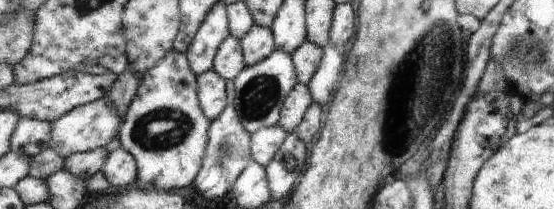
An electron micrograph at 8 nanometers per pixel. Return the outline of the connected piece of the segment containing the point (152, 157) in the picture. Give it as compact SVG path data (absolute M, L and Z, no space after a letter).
M169 52L153 66L149 73L142 77L137 96L126 110L121 132L118 134L118 145L133 155L138 166L138 180L133 187L143 191L172 190L194 182L205 163L205 154L209 142L210 121L202 110L198 98L198 81L192 70L186 53Z

